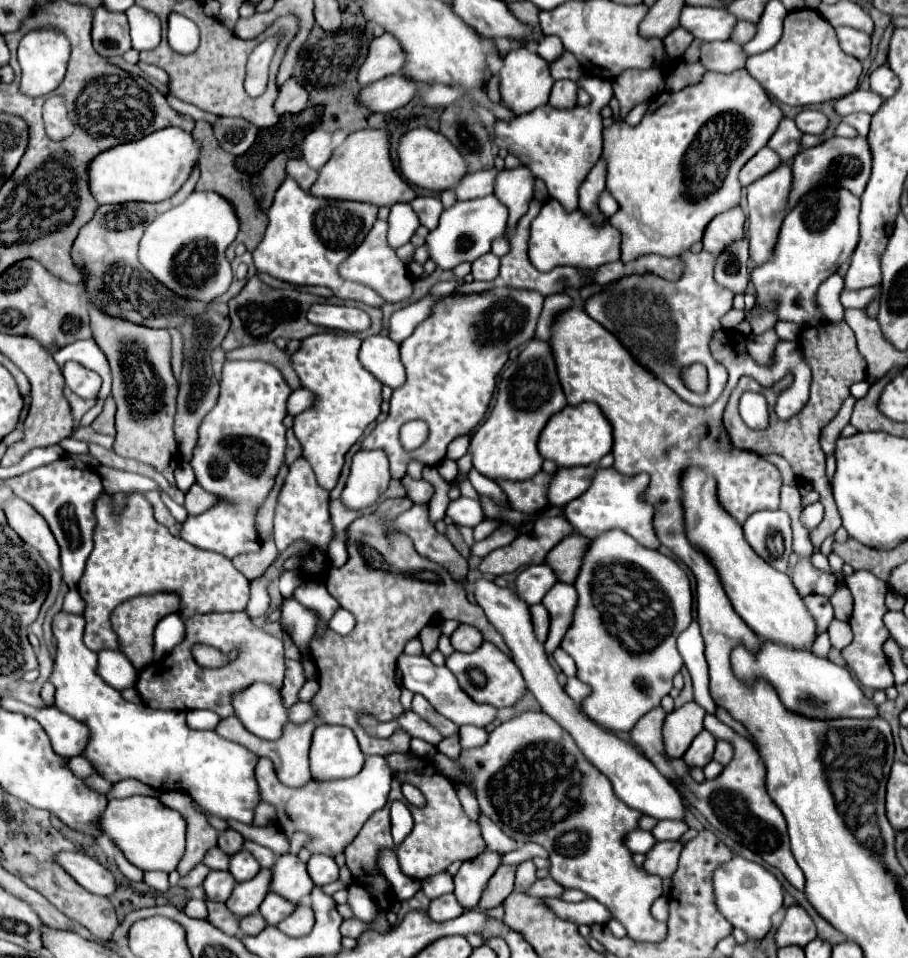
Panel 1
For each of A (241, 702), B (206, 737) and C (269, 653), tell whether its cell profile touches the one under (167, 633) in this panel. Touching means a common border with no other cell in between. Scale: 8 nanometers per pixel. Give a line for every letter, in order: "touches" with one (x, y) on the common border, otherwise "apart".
A: apart
B: apart
C: touches (175, 645)

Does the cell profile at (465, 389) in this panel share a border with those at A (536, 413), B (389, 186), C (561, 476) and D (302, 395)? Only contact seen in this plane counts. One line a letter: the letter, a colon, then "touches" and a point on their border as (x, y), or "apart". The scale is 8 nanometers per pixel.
A: touches (480, 422)
B: apart
C: apart
D: apart

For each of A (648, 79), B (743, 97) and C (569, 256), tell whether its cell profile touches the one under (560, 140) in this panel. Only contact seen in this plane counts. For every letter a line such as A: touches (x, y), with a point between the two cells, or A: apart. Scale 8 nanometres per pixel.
A: touches (611, 88)
B: touches (602, 143)
C: touches (562, 206)

